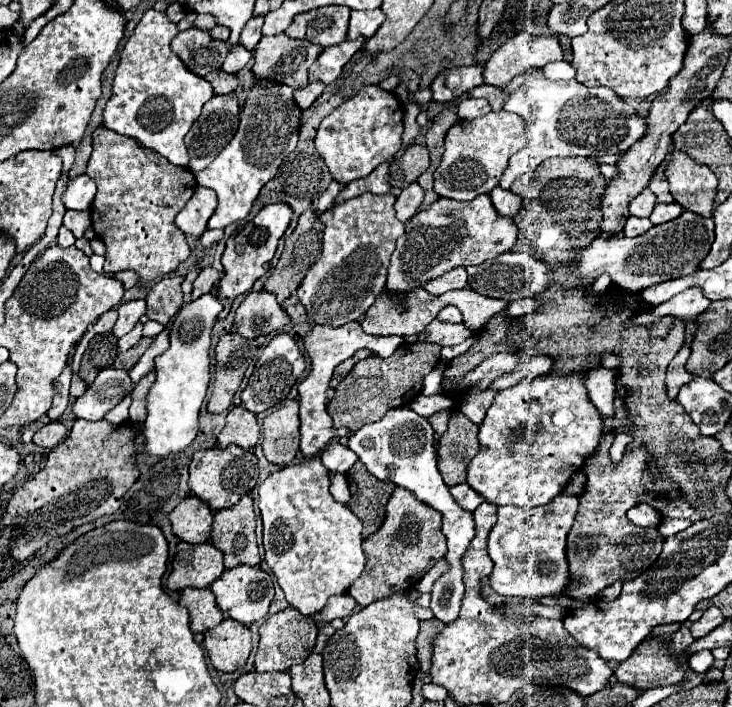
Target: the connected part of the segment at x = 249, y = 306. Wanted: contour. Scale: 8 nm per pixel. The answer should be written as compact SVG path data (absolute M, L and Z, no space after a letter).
M265 290L249 292L235 314L235 332L243 338L259 338L283 328L287 322L289 316L273 294Z

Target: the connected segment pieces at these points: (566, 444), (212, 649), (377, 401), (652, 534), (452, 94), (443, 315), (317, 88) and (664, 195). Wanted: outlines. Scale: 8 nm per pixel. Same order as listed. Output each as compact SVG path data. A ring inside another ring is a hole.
M537 376L531 380L521 380L519 384L499 390L487 416L479 424L479 452L467 466L467 484L495 506L519 506L535 508L551 502L571 480L571 476L581 470L585 458L589 458L601 436L601 416L591 404L585 390L585 376Z
M225 618L219 626L205 632L203 646L215 670L235 672L247 664L251 652L251 632L245 624Z
M417 342L399 346L389 358L369 356L355 364L355 368L335 388L335 396L327 404L327 412L333 418L333 428L349 426L357 430L369 422L381 420L387 410L407 406L423 390L423 378L435 368L441 346L429 342Z
M607 434L600 442L599 454L585 462L587 474L585 492L579 496L579 512L573 528L567 536L567 560L571 568L571 584L567 594L577 600L589 600L597 596L605 586L615 580L631 580L647 570L661 554L663 536L657 528L633 526L627 518L627 510L639 502L655 506L663 518L691 518L693 508L677 494L669 480L651 480L647 476L647 452L635 450L623 456L619 464L613 464L609 450L614 436Z
M461 66L461 68L443 70L431 84L433 100L449 102L449 100L459 98L471 88L485 84L483 74L485 74L483 66Z
M445 306L437 314L437 320L441 320L441 322L463 322L463 316L461 316L461 312L455 306Z
M311 82L311 84L307 84L305 88L295 90L297 106L301 106L301 110L309 108L309 106L311 106L319 96L321 96L323 90L325 90L325 84L323 84L323 82Z
M653 176L649 182L649 190L657 196L657 202L665 202L665 204L673 202L673 196L669 194L669 182L665 178Z

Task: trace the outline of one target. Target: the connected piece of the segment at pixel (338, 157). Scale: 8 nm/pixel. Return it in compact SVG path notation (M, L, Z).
M363 86L353 98L335 108L323 118L315 148L323 156L333 180L347 186L353 180L369 176L379 164L389 162L401 150L405 106L393 92L385 92L381 86Z

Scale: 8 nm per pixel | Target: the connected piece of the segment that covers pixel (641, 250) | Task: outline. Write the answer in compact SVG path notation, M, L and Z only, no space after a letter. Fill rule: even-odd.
M683 212L679 218L653 226L645 234L637 238L597 238L591 246L583 250L577 258L577 276L575 272L567 272L565 266L561 266L553 274L553 282L561 284L563 288L577 288L585 284L587 278L599 278L603 272L607 272L613 280L613 284L627 292L639 292L653 284L661 284L673 278L691 276L699 270L699 264L709 254L709 248L713 244L713 220L697 216L693 212Z

